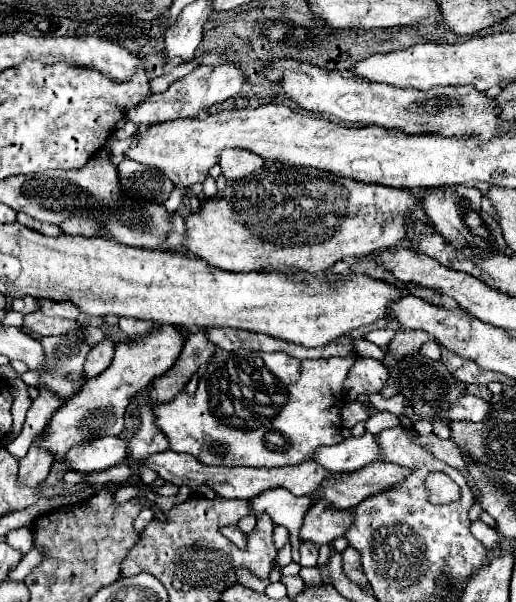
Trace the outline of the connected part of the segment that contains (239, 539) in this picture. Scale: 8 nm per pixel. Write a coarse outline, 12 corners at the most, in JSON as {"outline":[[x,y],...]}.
{"outline":[[223,527],[221,533],[237,547],[245,547],[245,535],[239,527]]}

